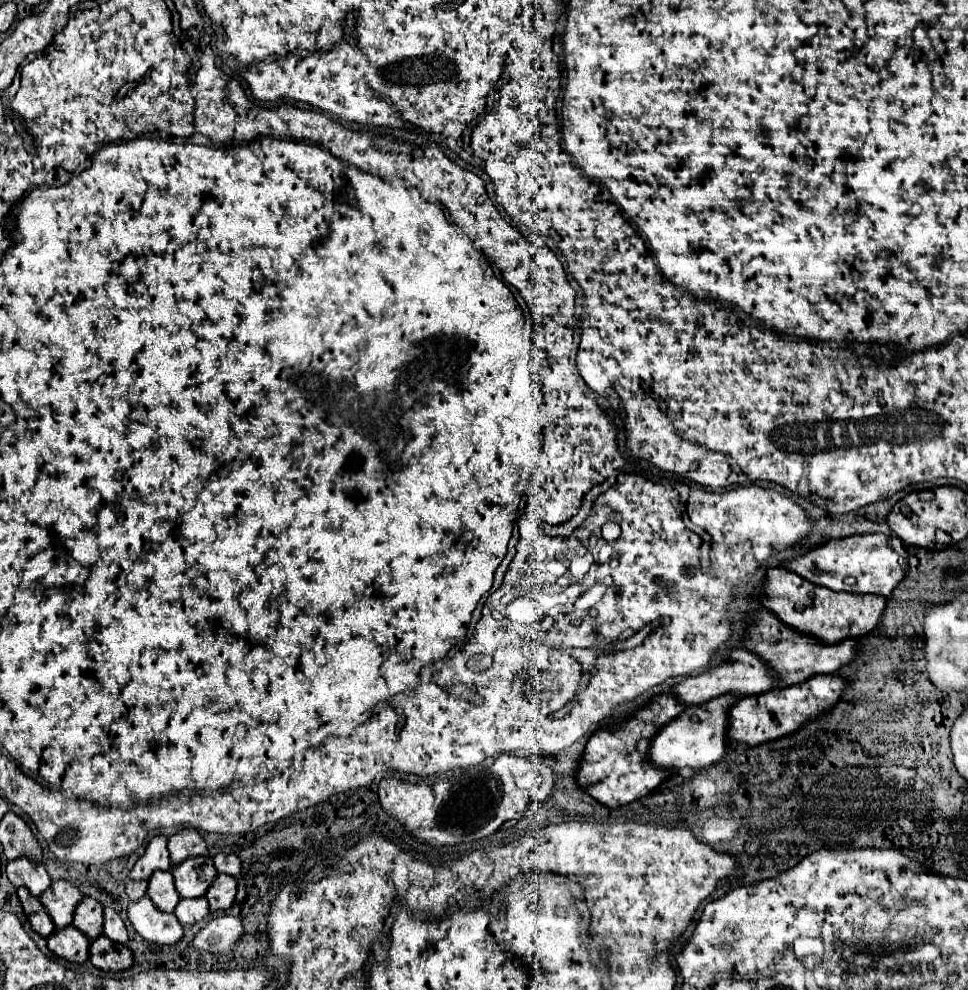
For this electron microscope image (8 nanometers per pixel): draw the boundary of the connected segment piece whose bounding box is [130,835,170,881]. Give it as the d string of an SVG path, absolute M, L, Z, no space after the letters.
M162 835L154 837L150 841L150 845L146 847L146 853L138 859L138 863L130 871L132 881L150 879L154 871L168 871L170 869L170 853L168 853L166 841L168 839Z

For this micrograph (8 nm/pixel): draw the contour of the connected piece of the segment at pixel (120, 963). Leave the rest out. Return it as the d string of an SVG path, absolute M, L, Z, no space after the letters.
M100 935L90 943L90 961L94 967L102 971L112 971L112 973L130 969L134 963L132 951L126 945L112 943L104 935Z

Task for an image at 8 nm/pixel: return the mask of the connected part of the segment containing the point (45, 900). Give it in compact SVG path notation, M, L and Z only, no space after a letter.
M54 881L40 897L46 913L52 917L56 929L72 925L74 909L82 901L82 893L68 881Z

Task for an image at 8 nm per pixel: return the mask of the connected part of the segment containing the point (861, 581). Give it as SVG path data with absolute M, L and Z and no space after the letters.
M880 533L850 535L844 539L830 539L800 557L786 559L782 561L782 567L798 573L810 583L828 587L832 591L848 591L848 593L862 593L862 595L872 593L880 597L890 597L892 589L906 575L908 551L898 537L886 537Z

